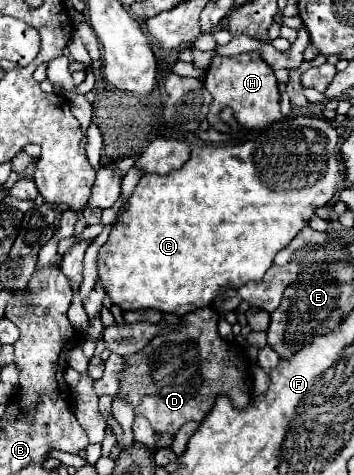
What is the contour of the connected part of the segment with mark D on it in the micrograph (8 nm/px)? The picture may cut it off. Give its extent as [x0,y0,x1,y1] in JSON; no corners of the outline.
[115,307,251,437]

